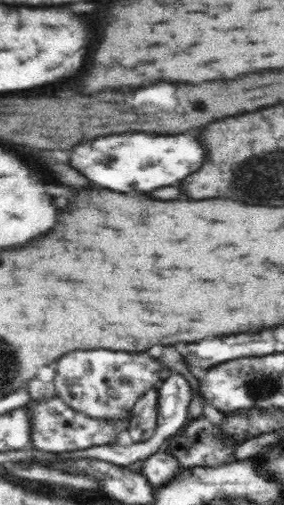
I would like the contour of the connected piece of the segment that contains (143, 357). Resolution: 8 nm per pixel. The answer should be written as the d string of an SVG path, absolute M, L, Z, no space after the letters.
M78 350L61 356L56 362L53 380L56 395L76 412L109 421L128 419L136 401L147 390L158 386L166 374L164 365L146 352Z

